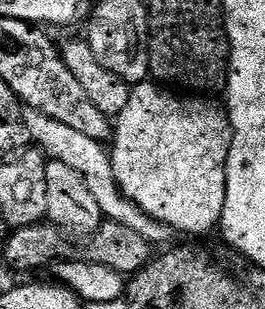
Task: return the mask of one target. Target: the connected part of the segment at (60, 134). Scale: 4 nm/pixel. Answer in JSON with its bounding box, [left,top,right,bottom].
[23,108,173,247]

